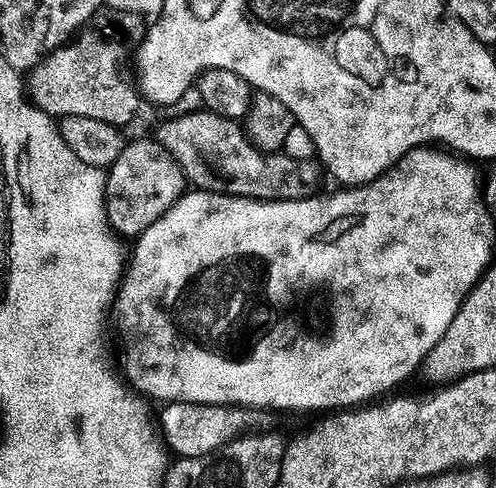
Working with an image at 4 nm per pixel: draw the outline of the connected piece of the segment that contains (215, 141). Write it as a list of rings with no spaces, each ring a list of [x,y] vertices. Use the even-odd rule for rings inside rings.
[[[206,110],[169,116],[158,126],[157,140],[156,143],[180,169],[185,180],[194,189],[202,192],[242,196],[251,200],[299,200],[306,195],[305,176],[301,173],[302,165],[296,160],[290,160],[284,151],[264,153],[254,148],[245,135],[244,127],[238,121],[219,117]]]

